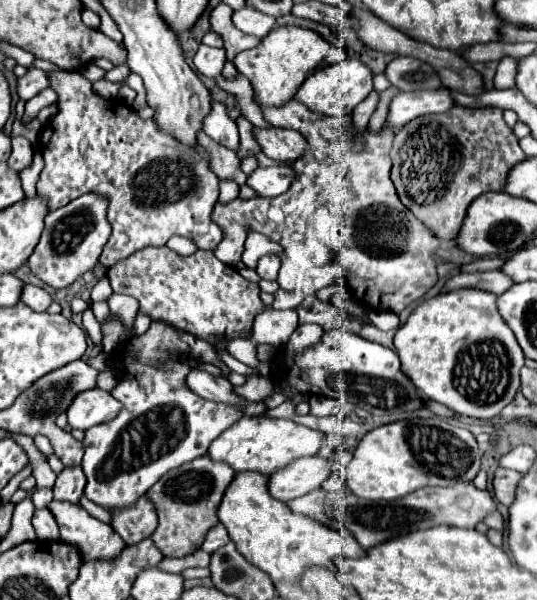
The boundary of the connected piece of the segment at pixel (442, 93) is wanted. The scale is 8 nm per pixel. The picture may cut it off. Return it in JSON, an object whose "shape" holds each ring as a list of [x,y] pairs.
{"shape":[[[444,87],[436,89],[436,91],[398,93],[390,101],[386,125],[390,125],[390,129],[398,131],[416,117],[430,115],[430,113],[444,113],[450,107],[454,107],[454,99],[452,99],[450,91]]]}

